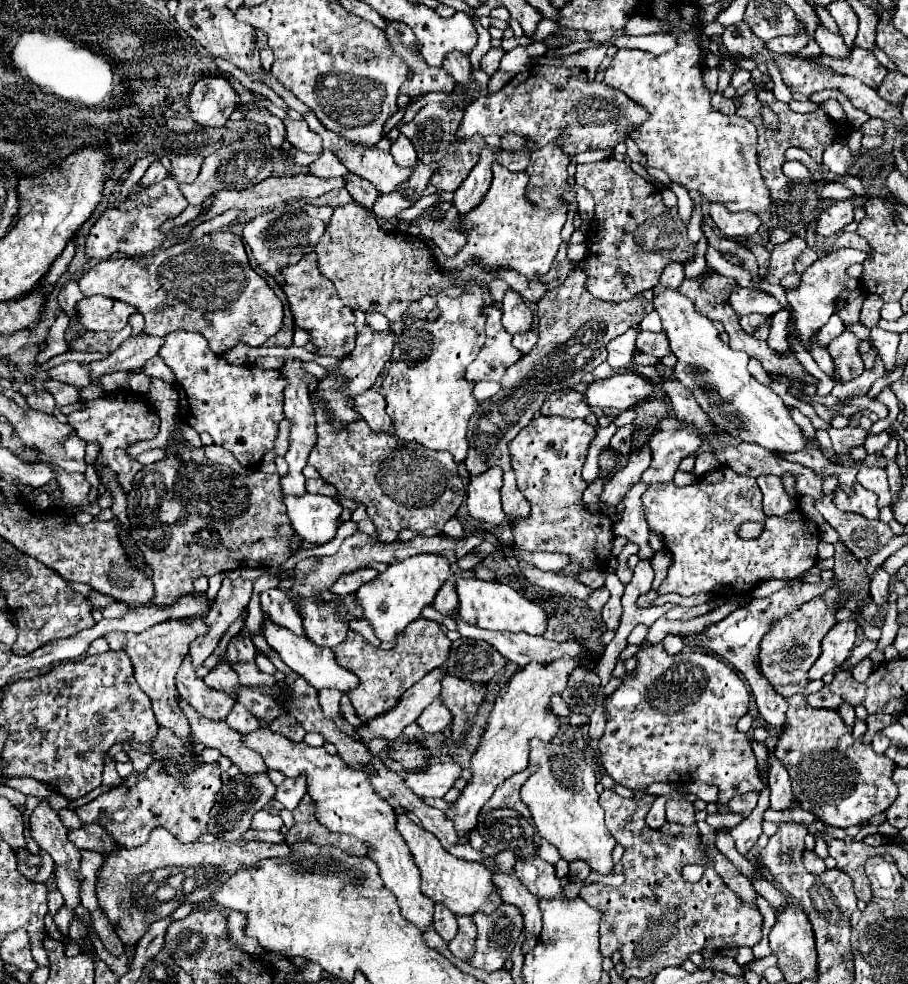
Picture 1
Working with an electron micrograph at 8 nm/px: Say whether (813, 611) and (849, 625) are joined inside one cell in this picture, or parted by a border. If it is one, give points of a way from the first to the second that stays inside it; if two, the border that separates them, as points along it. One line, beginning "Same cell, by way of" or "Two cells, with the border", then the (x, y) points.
Two cells, with the border (811, 681), (808, 672), (821, 654), (822, 640), (837, 622)

